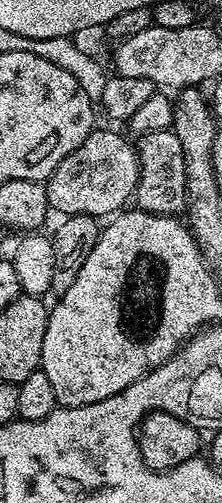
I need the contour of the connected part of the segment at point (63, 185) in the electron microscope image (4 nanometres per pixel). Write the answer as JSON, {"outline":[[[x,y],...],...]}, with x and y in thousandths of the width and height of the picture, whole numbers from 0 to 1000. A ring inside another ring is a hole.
{"outline":[[[423,256],[266,328],[203,364],[203,382],[225,414],[261,419],[261,429],[410,427],[423,431],[505,429],[604,394],[617,362],[635,358],[635,328],[617,314],[617,296],[577,284],[527,260]]]}

